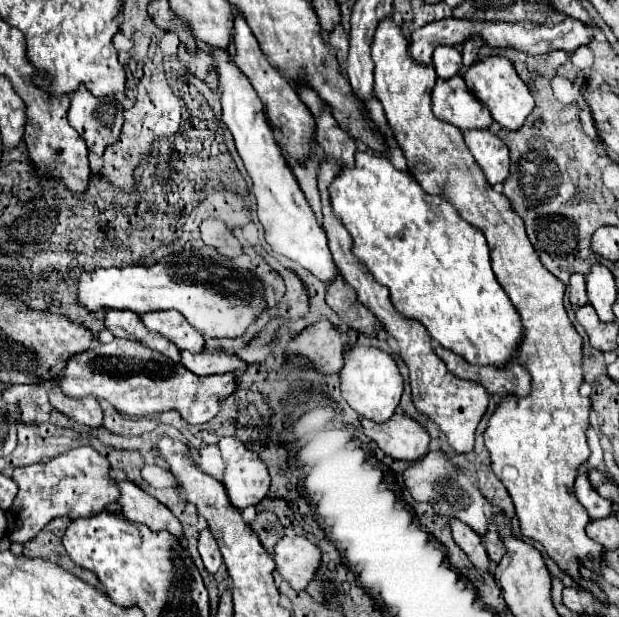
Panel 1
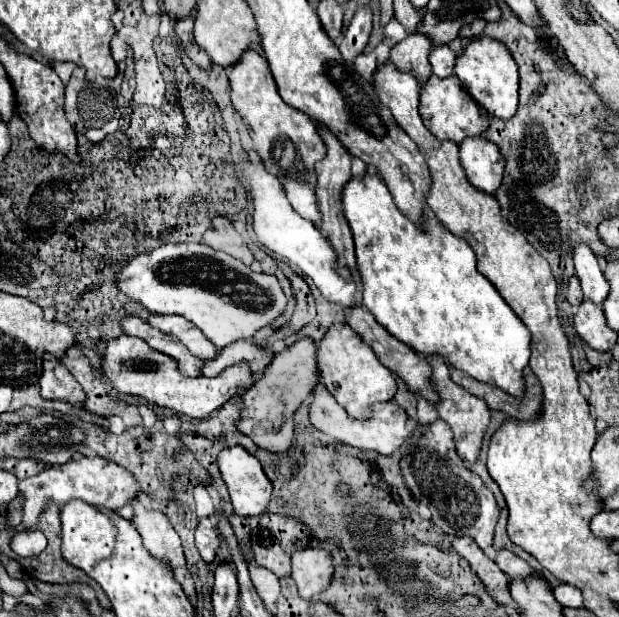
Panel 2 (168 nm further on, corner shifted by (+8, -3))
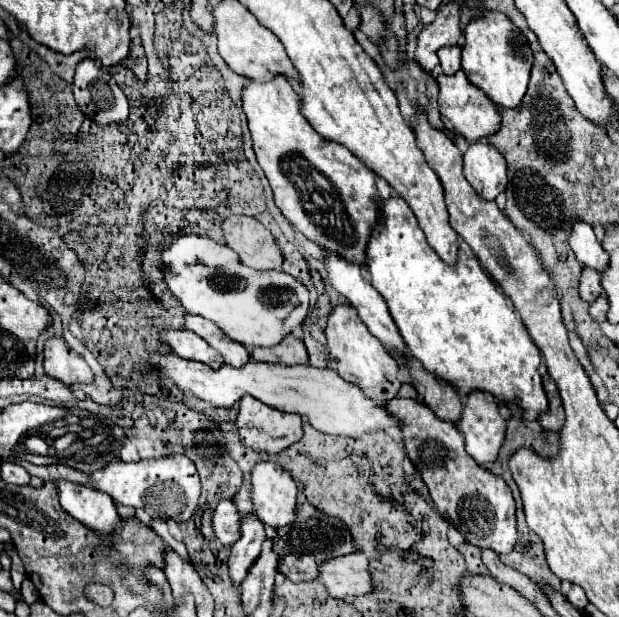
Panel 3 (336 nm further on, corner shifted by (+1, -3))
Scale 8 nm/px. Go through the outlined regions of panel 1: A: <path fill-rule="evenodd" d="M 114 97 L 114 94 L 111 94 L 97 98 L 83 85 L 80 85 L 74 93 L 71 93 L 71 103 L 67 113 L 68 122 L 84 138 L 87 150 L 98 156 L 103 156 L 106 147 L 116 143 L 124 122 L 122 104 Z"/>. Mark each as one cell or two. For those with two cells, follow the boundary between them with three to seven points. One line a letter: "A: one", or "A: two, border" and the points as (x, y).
A: one

